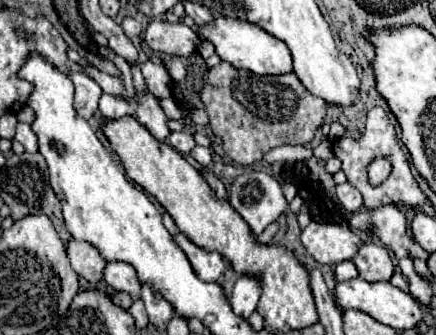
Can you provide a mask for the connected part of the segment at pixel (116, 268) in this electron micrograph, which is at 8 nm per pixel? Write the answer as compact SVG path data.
M108 263L104 269L104 281L110 289L128 293L132 299L140 297L140 281L136 277L136 271L128 263Z

